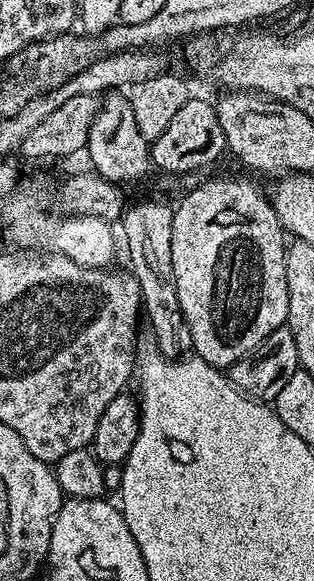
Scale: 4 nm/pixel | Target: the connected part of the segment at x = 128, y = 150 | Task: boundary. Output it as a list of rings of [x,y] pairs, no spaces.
[[[110,90],[99,99],[88,133],[87,154],[92,161],[91,169],[101,174],[107,182],[140,182],[147,176],[148,170],[153,169],[150,143],[144,139],[142,132],[138,132],[132,99],[127,93]]]

